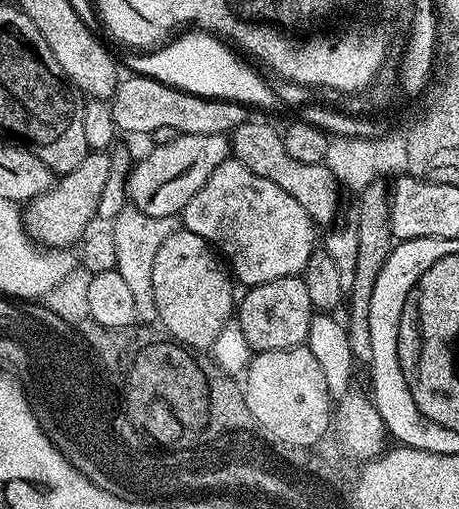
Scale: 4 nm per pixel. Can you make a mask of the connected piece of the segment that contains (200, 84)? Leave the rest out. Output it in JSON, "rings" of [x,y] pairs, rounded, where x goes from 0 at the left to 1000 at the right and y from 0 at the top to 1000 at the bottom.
{"rings":[[[412,59],[390,75],[370,77],[359,88],[322,102],[285,102],[268,126],[283,136],[283,143],[305,151],[346,157],[373,171],[386,171],[410,185],[434,187],[458,196],[519,200],[525,206],[569,216],[590,216],[606,210],[606,191],[595,181],[582,153],[573,153],[551,132],[542,130],[527,108],[521,108],[501,88],[449,61]]]}

